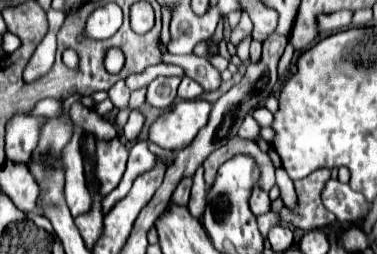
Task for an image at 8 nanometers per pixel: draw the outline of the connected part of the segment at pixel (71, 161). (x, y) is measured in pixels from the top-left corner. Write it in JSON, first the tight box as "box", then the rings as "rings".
{"box":[64,131,90,217],"rings":[[[74,131],[74,137],[70,145],[64,149],[64,163],[66,163],[66,203],[72,217],[78,217],[90,209],[90,193],[86,189],[84,179],[84,163],[80,155],[80,147],[76,145],[76,137],[82,135],[82,131]]]}

